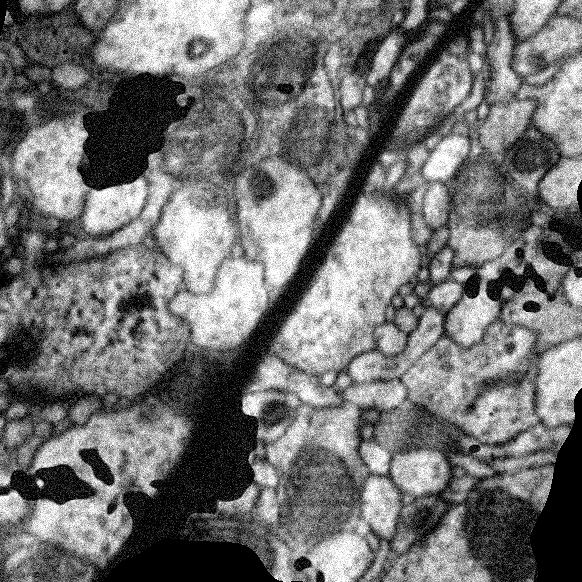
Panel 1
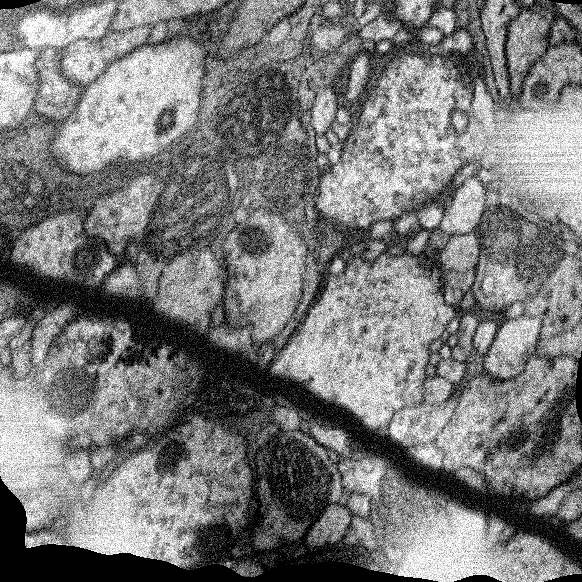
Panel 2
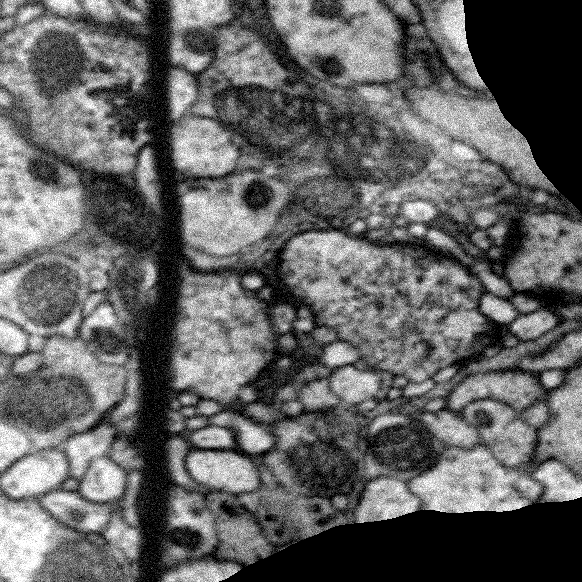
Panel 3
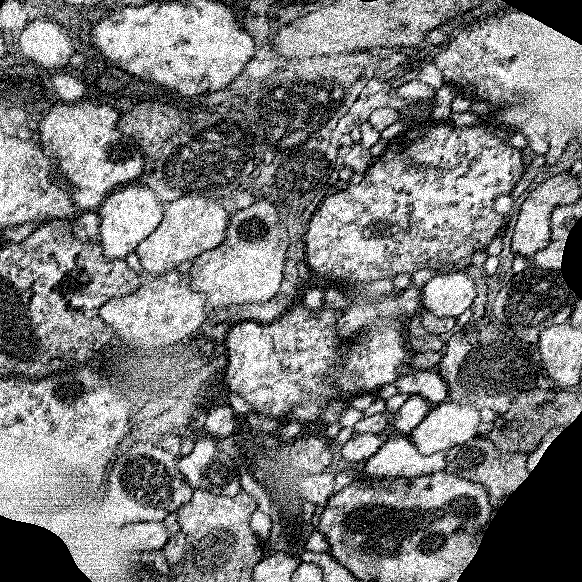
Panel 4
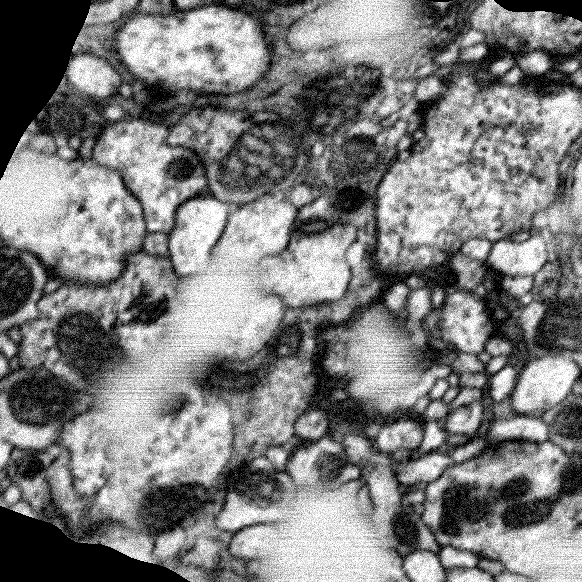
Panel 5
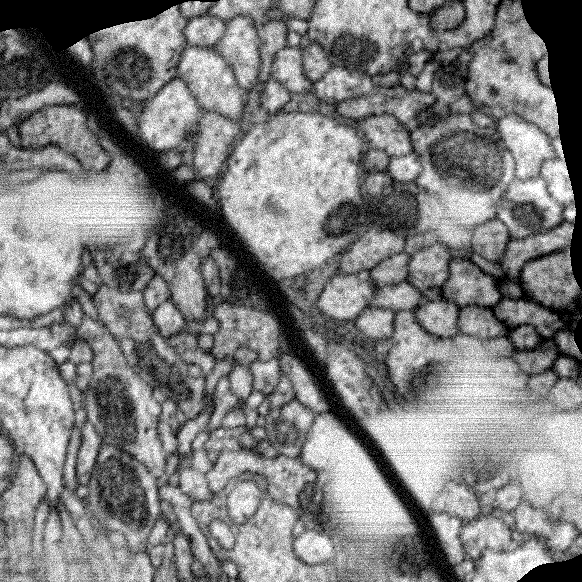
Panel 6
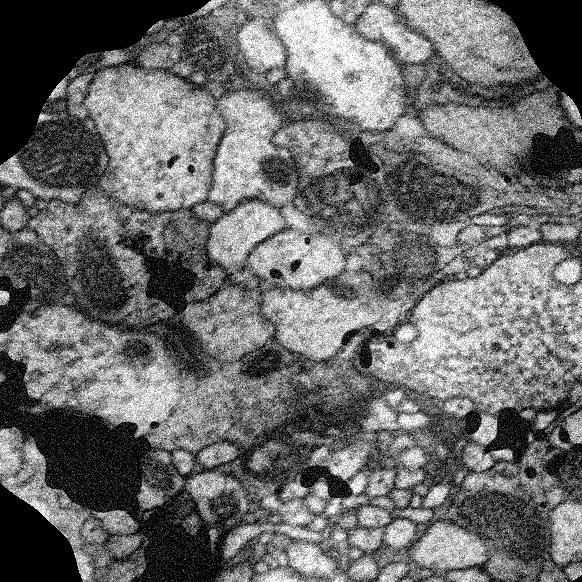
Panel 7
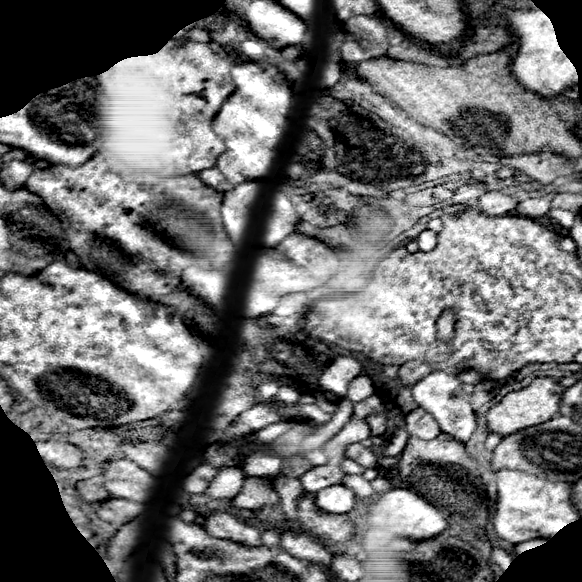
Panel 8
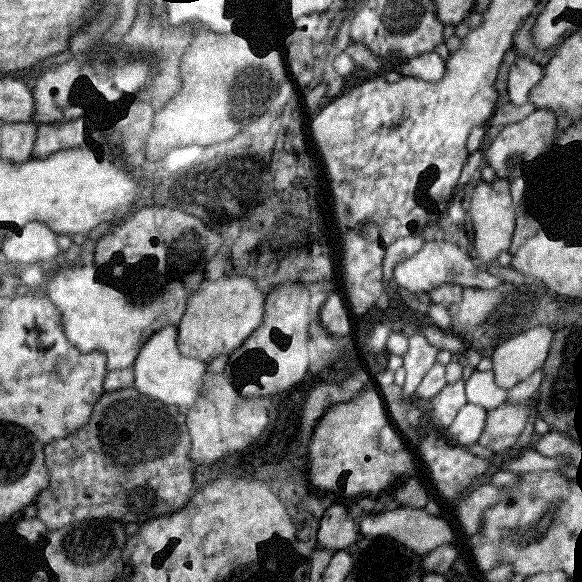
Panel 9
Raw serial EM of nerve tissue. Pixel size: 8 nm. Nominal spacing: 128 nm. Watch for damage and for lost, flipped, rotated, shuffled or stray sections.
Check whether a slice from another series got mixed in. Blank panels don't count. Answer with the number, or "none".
6

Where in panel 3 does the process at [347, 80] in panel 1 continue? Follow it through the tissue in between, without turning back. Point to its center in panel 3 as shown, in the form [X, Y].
[421, 212]

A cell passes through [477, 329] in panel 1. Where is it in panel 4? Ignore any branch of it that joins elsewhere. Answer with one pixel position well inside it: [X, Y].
[449, 424]

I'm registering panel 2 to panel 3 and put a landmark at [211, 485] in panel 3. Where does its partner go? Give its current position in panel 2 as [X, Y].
[530, 354]

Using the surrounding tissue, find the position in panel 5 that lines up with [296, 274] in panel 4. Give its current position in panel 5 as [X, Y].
[365, 257]

